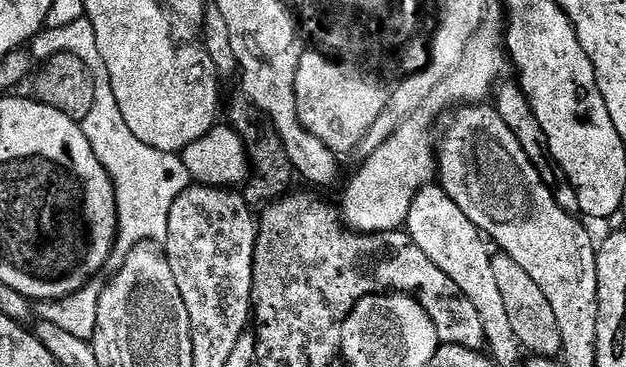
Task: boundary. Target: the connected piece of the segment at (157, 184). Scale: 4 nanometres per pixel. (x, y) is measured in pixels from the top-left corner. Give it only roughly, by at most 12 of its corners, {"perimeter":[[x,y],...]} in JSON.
{"perimeter":[[84,17],[32,38],[31,58],[80,57],[96,77],[81,120],[114,186],[121,250],[168,237],[192,180],[181,154],[124,125]]}

